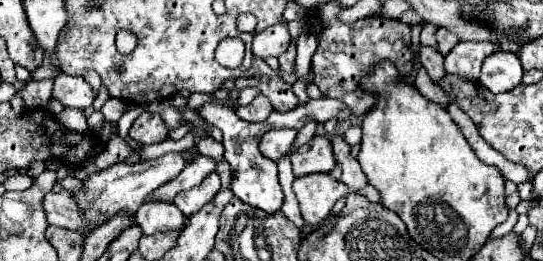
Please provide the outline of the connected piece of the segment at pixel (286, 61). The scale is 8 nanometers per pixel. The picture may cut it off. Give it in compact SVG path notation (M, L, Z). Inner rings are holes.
M292 40L290 46L288 46L288 50L278 58L278 60L280 60L280 70L292 72L292 68L294 68L294 58L296 58L296 40Z

